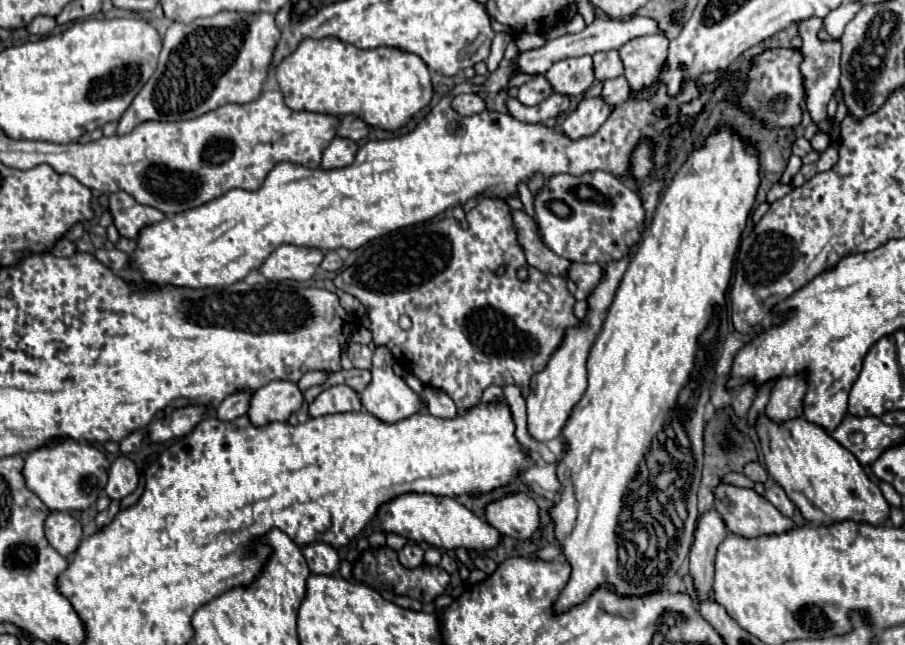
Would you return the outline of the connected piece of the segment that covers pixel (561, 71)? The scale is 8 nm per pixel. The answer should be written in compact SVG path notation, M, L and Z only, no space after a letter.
M589 55L571 57L555 63L547 73L547 81L561 95L583 95L593 83L593 61Z

